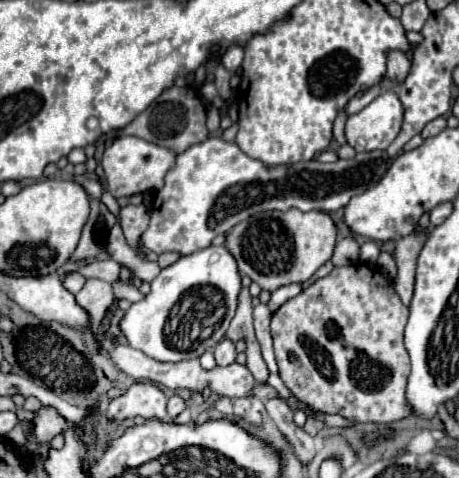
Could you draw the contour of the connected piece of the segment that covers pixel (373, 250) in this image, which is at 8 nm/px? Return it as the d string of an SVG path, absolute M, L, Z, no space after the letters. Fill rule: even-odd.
M367 241L361 245L361 263L375 265L379 257L379 245L375 241Z

